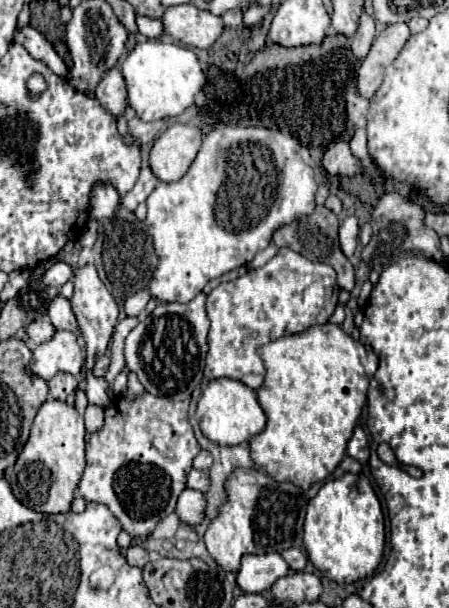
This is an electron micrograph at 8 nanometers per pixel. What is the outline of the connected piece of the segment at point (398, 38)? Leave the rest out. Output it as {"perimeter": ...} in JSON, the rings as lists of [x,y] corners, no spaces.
{"perimeter":[[[406,23],[388,25],[372,43],[368,55],[360,63],[358,69],[358,93],[366,99],[372,99],[372,95],[378,91],[384,69],[398,57],[404,43],[410,37],[410,29]]]}

